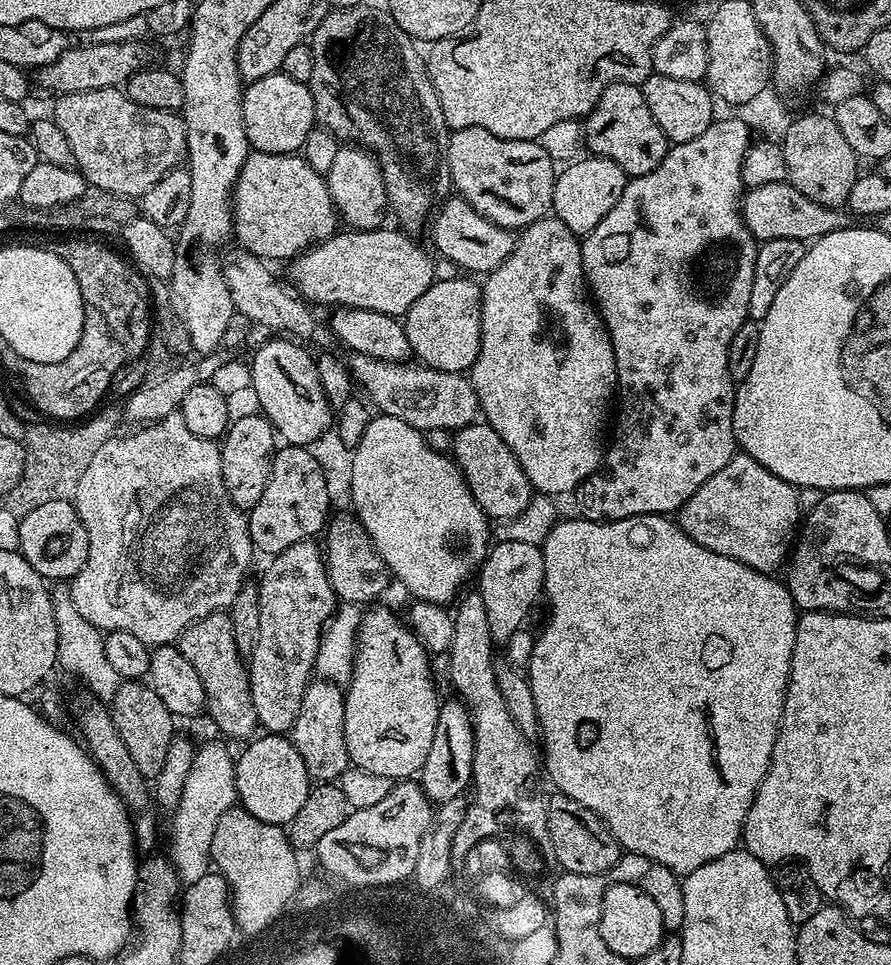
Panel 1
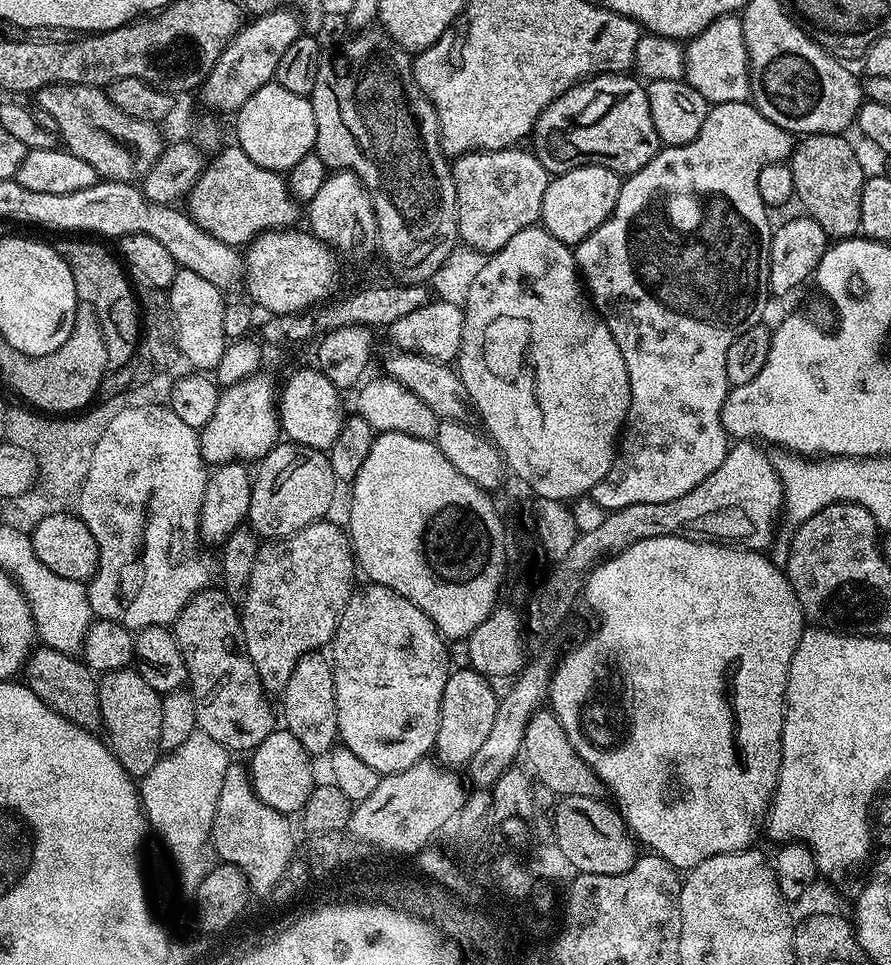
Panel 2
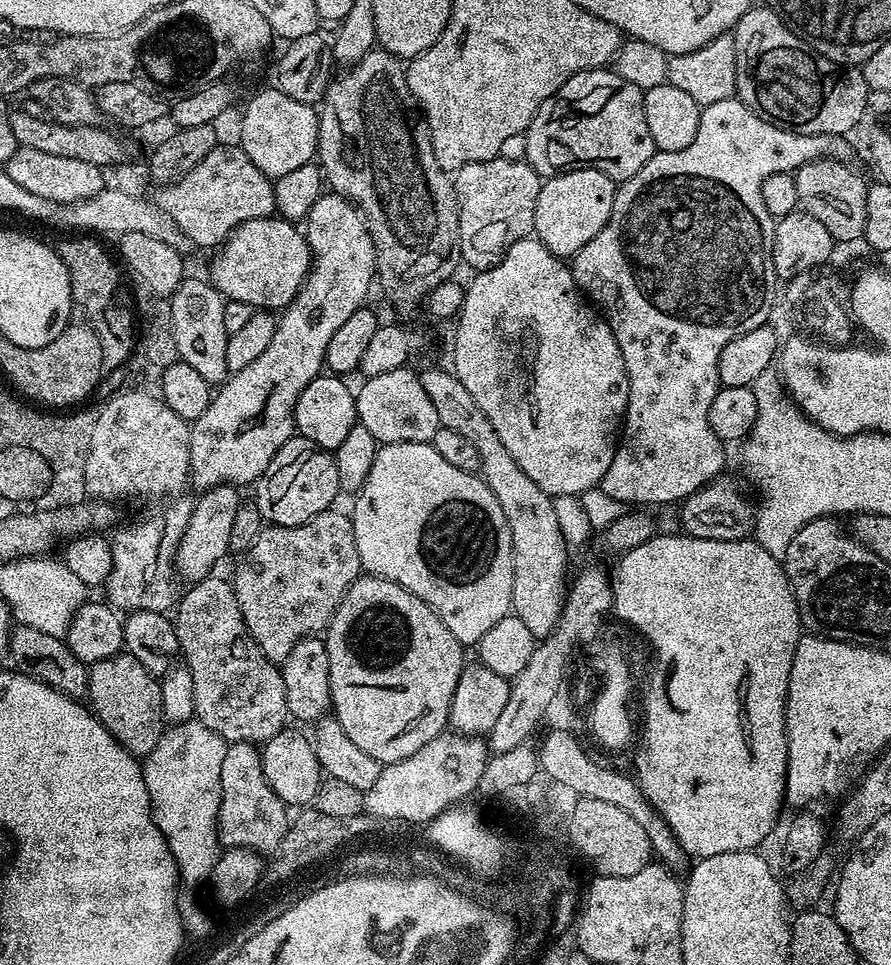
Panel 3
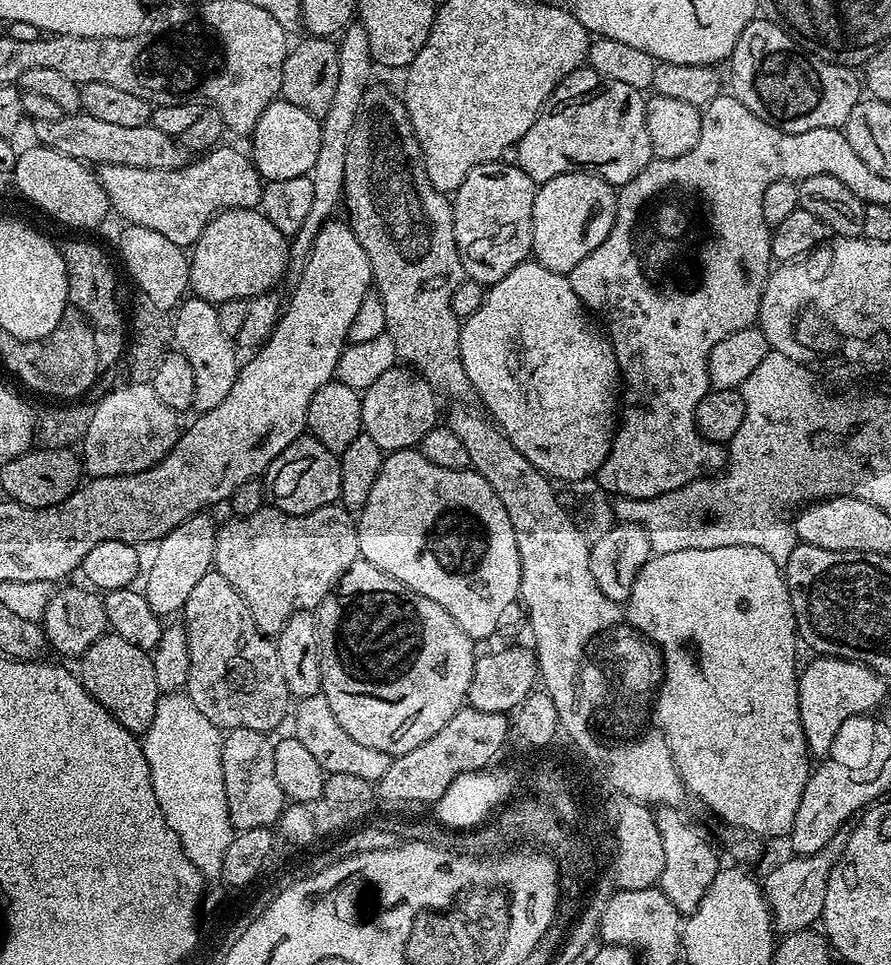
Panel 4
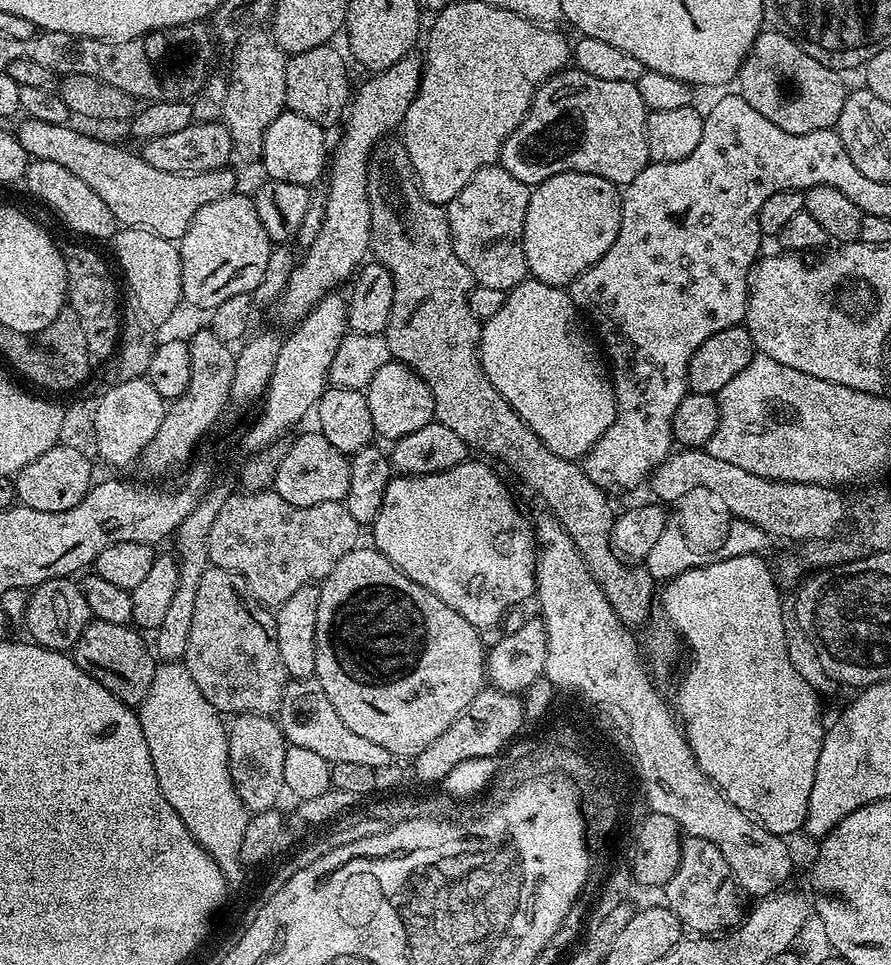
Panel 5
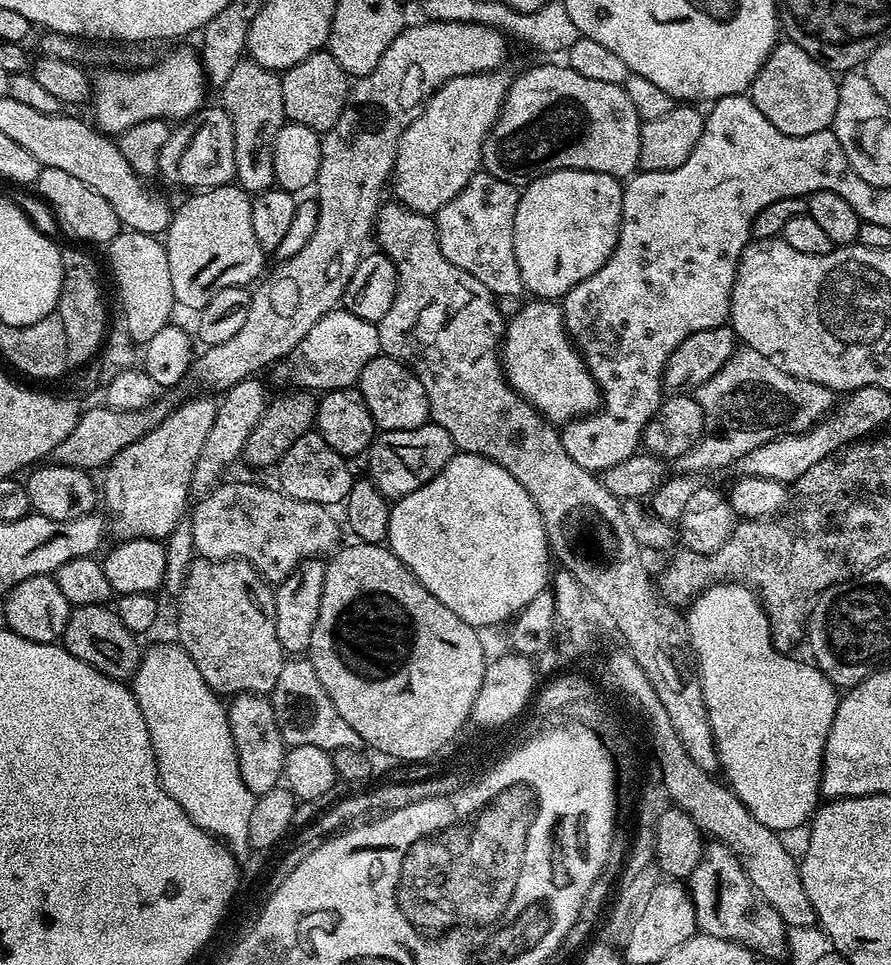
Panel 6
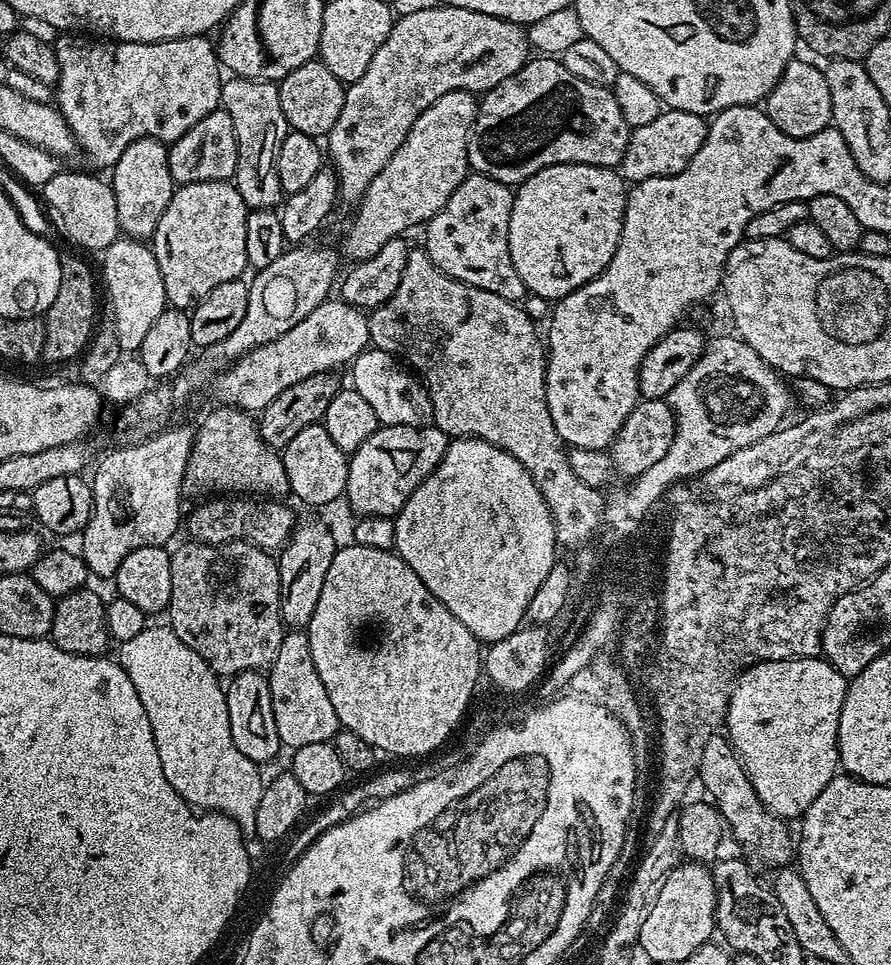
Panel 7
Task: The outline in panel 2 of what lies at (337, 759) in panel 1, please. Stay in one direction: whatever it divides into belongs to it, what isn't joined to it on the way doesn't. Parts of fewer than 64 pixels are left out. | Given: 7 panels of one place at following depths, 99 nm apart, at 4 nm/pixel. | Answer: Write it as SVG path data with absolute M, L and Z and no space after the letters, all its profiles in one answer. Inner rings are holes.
M323 651L306 654L294 666L294 674L290 674L290 682L282 693L284 699L283 727L302 746L308 755L319 758L320 755L331 753L337 747L340 731L338 730L338 706L336 705L336 687L332 673L331 659Z

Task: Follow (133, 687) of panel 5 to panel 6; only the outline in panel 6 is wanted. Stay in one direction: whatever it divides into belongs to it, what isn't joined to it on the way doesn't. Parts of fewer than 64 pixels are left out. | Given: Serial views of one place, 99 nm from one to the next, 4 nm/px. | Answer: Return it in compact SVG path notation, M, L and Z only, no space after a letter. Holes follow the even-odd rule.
M95 604L94 606L73 607L68 615L68 625L62 637L62 646L74 658L82 658L90 666L97 668L102 674L121 682L131 681L140 665L142 647L137 633L126 630L122 622L116 617L111 607Z

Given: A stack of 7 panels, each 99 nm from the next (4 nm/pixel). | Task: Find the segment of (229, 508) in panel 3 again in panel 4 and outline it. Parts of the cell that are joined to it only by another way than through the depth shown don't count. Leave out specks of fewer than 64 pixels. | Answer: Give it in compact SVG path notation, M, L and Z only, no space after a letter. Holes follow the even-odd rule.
M208 514L191 516L155 545L156 553L152 556L152 565L149 568L147 565L142 585L150 610L154 610L162 618L172 618L168 616L175 612L176 615L183 613L186 598L190 598L194 586L198 586L199 580L207 572L213 571L217 527L217 521L212 521Z

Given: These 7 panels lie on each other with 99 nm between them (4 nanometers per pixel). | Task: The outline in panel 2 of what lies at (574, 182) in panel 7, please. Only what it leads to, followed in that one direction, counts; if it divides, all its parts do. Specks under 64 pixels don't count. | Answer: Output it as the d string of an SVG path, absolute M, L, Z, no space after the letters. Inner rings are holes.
M587 164L581 168L572 168L569 172L553 175L542 198L540 211L542 227L550 234L554 234L554 238L558 238L563 244L569 246L579 244L591 232L598 230L602 222L610 219L618 202L621 183L621 173L597 164Z

